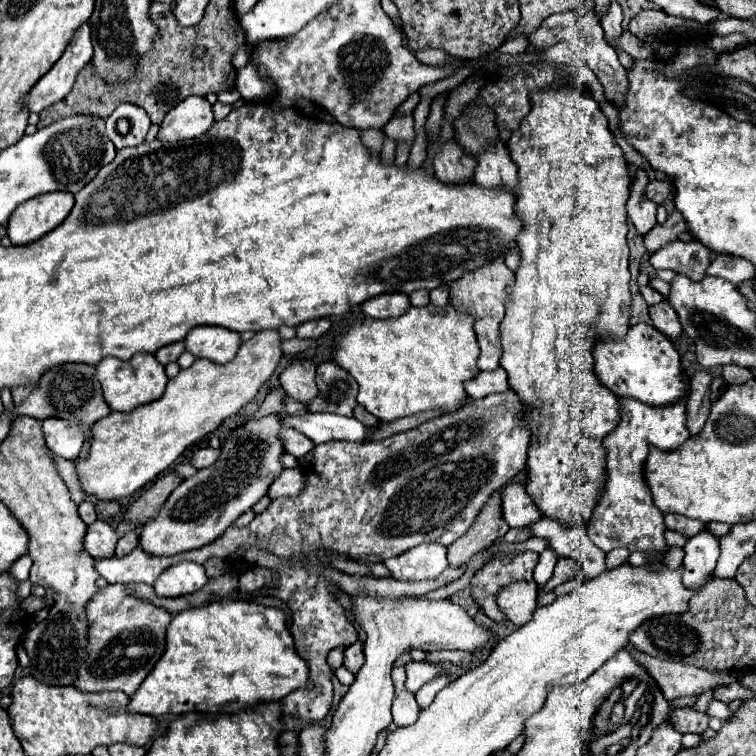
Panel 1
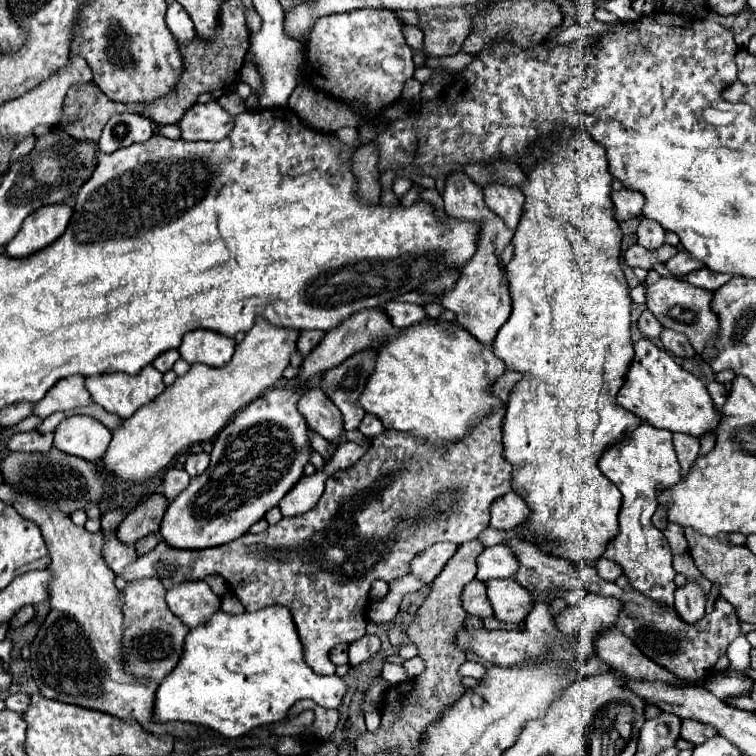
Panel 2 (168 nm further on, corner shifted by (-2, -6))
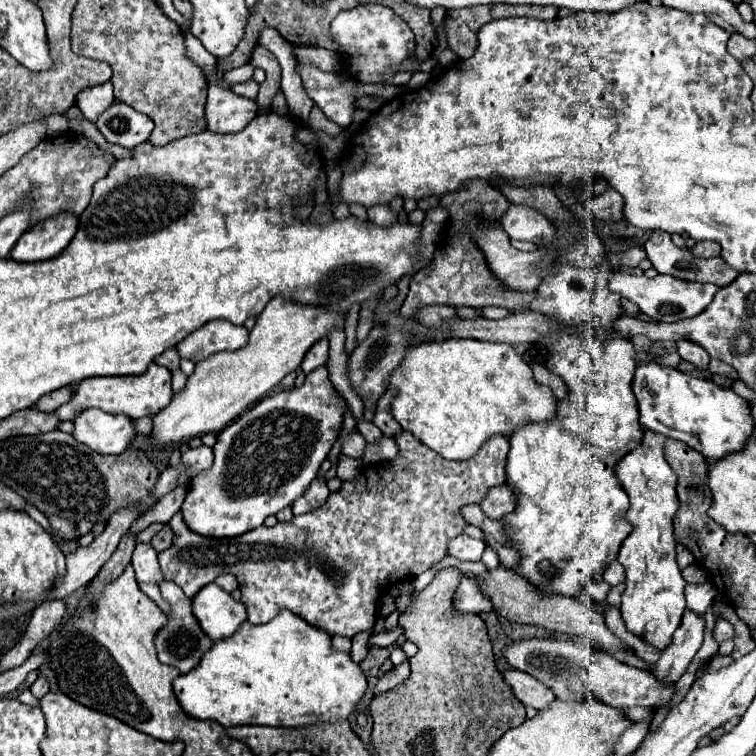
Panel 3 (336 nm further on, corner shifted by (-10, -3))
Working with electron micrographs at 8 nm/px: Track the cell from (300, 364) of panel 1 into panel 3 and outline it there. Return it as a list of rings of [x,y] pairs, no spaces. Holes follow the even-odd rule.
[[[340,427],[338,431],[338,441],[342,445],[342,453],[348,455],[348,457],[362,457],[362,451],[364,451],[364,437],[358,433],[358,431],[346,431],[344,427]]]

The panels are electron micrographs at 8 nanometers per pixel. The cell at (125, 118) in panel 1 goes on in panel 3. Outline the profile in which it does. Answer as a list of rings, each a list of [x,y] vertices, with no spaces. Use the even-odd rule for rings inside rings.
[[[114,103],[98,117],[96,127],[106,141],[132,149],[134,145],[148,141],[154,123],[150,117],[134,111],[126,103]]]

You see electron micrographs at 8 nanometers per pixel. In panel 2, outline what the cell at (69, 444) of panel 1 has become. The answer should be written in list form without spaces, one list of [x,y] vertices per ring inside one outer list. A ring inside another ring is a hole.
[[[70,416],[60,422],[54,432],[54,444],[58,450],[80,456],[90,462],[98,462],[112,440],[112,430],[92,416]]]

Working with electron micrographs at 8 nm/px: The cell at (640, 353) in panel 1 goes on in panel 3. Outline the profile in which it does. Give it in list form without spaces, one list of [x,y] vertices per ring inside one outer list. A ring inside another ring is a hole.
[[[654,357],[642,363],[636,369],[634,381],[632,381],[632,391],[638,399],[638,409],[640,409],[640,423],[646,429],[652,429],[656,433],[662,433],[664,437],[678,439],[688,443],[692,449],[700,451],[704,457],[714,463],[716,459],[724,457],[730,451],[740,451],[748,439],[748,433],[752,433],[752,415],[750,415],[750,405],[746,399],[738,397],[732,389],[722,389],[710,379],[700,379],[692,375],[684,375],[682,371],[658,363]]]

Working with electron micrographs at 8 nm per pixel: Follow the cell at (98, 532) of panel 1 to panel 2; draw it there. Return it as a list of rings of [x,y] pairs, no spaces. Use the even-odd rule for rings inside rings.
[[[108,536],[104,540],[104,558],[108,562],[108,566],[114,570],[114,574],[122,574],[122,570],[132,564],[138,554],[136,554],[136,548],[130,546],[130,544],[122,544],[122,542],[116,542],[118,538],[116,536]]]

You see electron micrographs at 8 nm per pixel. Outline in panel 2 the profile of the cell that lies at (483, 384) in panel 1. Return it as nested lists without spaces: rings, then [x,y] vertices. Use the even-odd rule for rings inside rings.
[[[504,372],[504,374],[494,382],[492,392],[494,392],[496,396],[500,396],[502,400],[508,400],[510,392],[512,392],[514,386],[520,382],[520,378],[522,378],[520,372]]]

